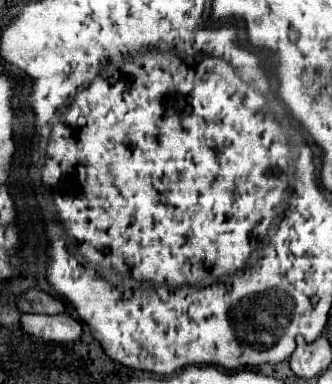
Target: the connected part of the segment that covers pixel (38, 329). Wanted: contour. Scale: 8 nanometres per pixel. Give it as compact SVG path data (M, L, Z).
M23 314L21 324L29 334L49 342L73 342L83 334L83 324L69 314Z

